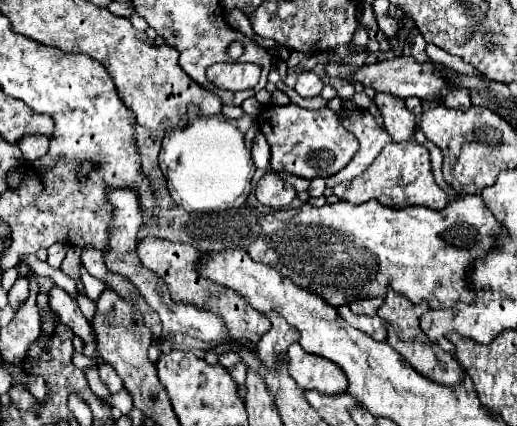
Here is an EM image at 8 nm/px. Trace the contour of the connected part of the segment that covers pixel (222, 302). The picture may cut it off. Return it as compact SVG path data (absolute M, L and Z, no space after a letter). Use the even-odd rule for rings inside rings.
M146 236L138 242L138 258L140 264L152 272L156 272L158 278L162 278L168 286L168 292L172 296L174 302L184 302L184 304L192 304L196 308L202 310L210 310L214 314L220 314L220 318L224 320L226 328L228 328L228 336L234 340L240 340L240 320L244 320L244 316L248 316L248 302L244 302L244 298L240 298L240 294L236 294L234 290L228 290L226 286L220 286L216 282L210 282L206 278L202 278L196 270L196 262L200 260L202 252L196 250L190 244L184 242L170 242L164 238L154 238L154 236Z

